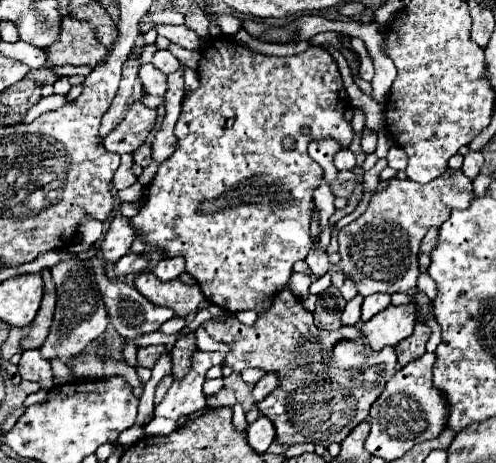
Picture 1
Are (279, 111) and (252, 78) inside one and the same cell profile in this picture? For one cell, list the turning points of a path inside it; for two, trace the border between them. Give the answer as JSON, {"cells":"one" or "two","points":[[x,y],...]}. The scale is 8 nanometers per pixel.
{"cells":"one","points":[[271,91]]}

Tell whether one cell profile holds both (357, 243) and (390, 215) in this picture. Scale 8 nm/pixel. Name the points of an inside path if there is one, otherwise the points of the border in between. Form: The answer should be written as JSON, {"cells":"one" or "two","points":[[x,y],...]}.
{"cells":"one","points":[[357,241]]}

